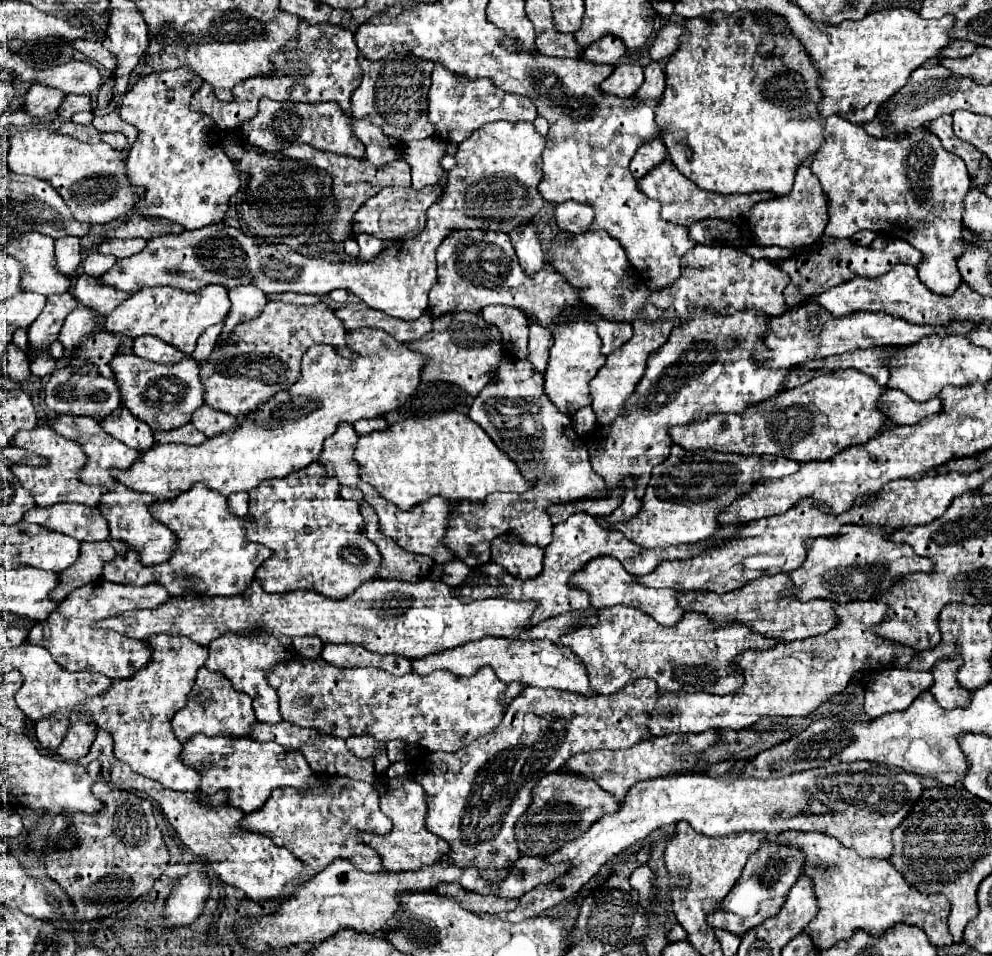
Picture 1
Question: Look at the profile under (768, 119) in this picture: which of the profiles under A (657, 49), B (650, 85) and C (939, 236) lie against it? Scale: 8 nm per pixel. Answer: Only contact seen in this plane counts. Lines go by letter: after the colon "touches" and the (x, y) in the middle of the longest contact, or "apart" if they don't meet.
A: touches (679, 43)
B: touches (664, 86)
C: touches (824, 138)

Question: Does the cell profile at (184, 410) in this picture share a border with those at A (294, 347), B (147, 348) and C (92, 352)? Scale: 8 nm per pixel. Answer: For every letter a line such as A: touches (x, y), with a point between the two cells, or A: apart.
A: touches (202, 382)
B: touches (159, 363)
C: touches (112, 368)

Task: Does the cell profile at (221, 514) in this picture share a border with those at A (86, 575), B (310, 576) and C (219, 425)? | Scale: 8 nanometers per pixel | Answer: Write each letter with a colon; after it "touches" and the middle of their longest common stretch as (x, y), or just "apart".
A: touches (112, 560)
B: touches (258, 543)
C: apart

